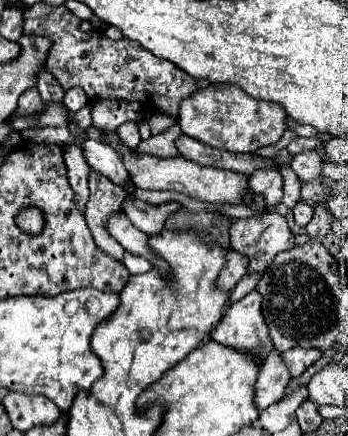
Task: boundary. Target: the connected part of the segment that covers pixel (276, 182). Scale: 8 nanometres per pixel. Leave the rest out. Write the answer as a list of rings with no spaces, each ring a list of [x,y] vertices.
[[[272,165],[266,169],[258,169],[250,175],[250,189],[266,197],[266,205],[276,205],[282,201],[282,175]]]

